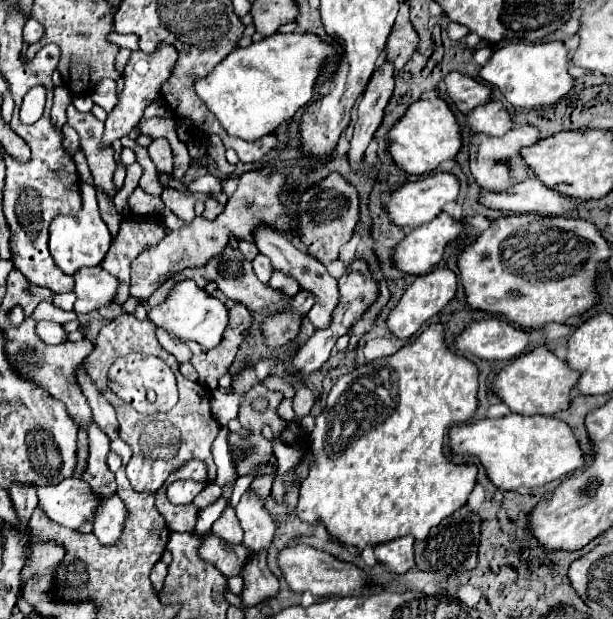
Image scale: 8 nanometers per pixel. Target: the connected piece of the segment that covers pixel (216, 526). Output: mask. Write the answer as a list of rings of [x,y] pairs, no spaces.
[[[231,505],[225,507],[223,515],[213,523],[211,527],[211,533],[217,533],[217,537],[225,539],[225,541],[237,541],[242,543],[243,541],[243,529],[237,521],[237,515],[235,515],[235,509]]]

